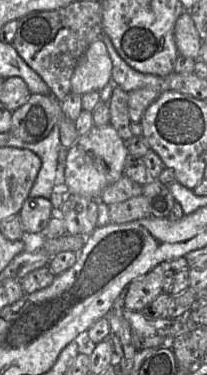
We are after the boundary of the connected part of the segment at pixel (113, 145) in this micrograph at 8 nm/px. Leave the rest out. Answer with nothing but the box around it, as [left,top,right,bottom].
[64,124,128,199]

